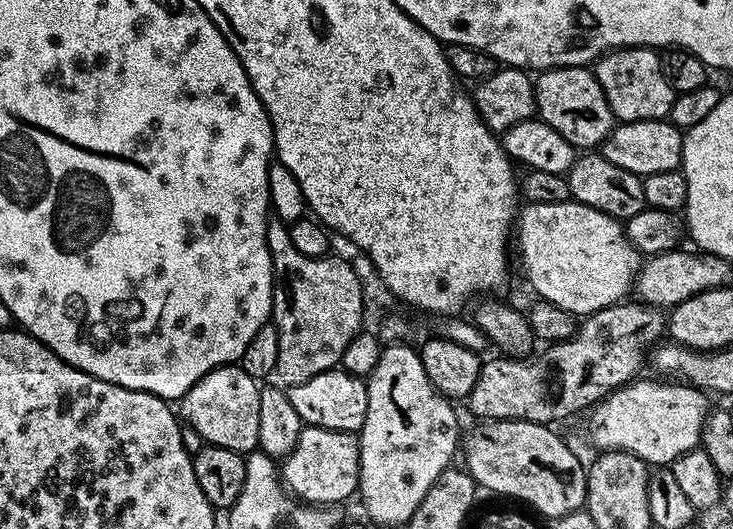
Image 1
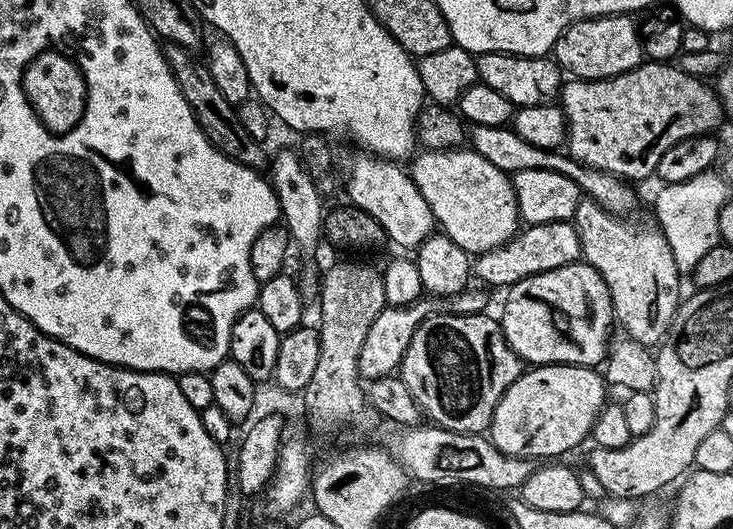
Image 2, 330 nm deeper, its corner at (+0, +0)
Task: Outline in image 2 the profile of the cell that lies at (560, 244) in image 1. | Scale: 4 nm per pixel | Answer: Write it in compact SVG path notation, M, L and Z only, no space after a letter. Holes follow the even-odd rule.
M453 150L450 152L421 151L420 157L410 167L412 181L418 186L422 198L430 206L437 225L444 235L449 236L462 250L469 254L489 252L498 246L502 246L512 236L516 235L522 227L516 192L512 188L509 173L503 172L488 162L482 154L473 150Z

